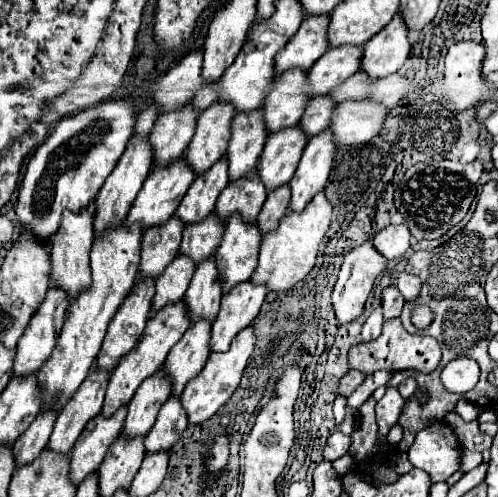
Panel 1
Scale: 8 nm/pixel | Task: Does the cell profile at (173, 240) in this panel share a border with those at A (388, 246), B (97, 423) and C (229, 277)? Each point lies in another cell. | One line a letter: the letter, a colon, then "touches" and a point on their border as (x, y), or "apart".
A: apart
B: apart
C: apart

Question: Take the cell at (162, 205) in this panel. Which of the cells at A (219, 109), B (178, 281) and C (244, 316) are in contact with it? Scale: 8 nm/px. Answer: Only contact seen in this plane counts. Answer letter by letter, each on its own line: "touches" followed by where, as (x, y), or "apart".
A: touches (189, 165)
B: apart
C: apart

